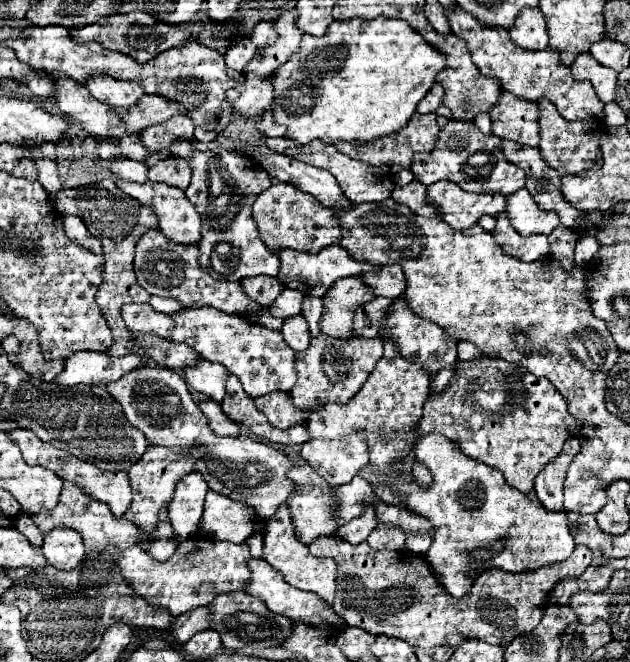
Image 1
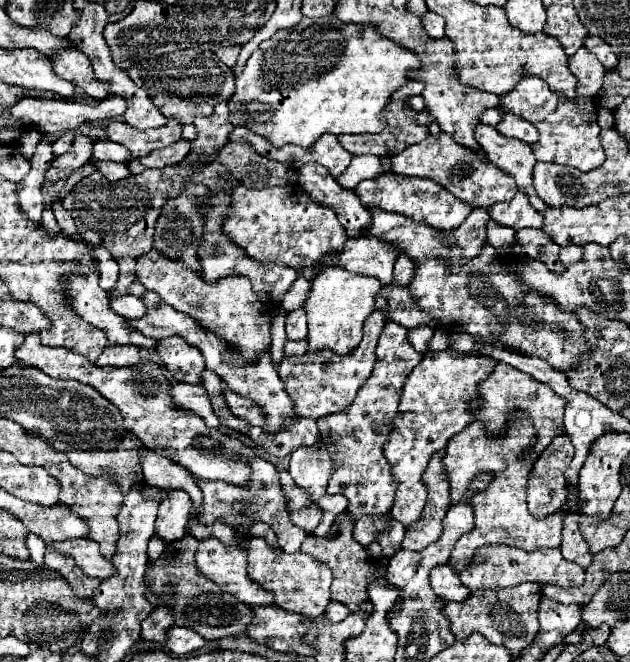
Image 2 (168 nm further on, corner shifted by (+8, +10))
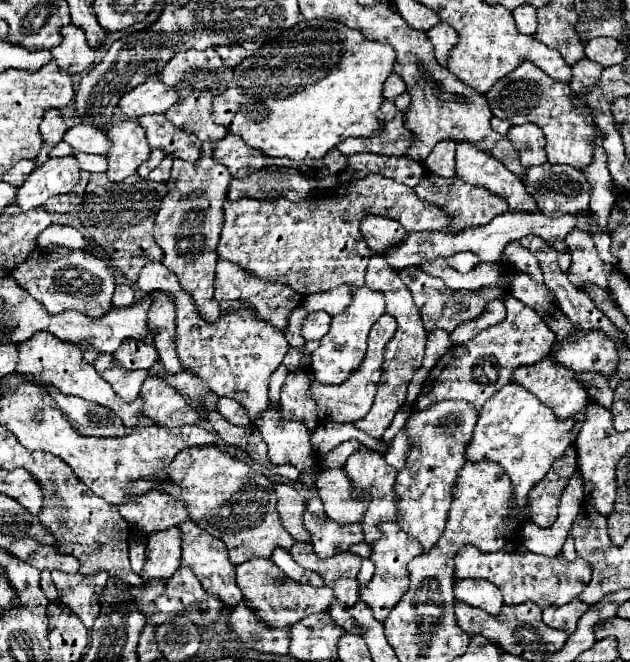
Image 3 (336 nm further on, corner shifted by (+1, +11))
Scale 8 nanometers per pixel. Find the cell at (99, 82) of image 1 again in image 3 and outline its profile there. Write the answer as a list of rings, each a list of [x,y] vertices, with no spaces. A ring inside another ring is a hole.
[[[66,25],[60,29],[60,33],[62,33],[62,43],[50,51],[58,61],[58,67],[70,69],[72,75],[86,71],[94,63],[94,49],[86,45],[82,29]]]

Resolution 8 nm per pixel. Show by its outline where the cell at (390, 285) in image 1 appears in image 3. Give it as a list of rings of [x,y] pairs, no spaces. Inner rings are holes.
[[[446,259],[432,261],[430,265],[422,265],[426,273],[432,277],[444,279],[450,289],[482,289],[494,281],[498,281],[498,265],[496,263],[478,263],[470,273],[458,273],[456,269],[446,265]]]

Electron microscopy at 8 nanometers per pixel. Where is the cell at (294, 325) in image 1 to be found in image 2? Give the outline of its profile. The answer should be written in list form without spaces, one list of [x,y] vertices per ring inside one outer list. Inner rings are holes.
[[[293,310],[287,314],[287,340],[305,340],[307,338],[307,316],[305,310]]]

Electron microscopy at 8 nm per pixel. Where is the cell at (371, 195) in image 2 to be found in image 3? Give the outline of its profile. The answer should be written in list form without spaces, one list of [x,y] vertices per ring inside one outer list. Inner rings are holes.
[[[370,175],[362,181],[354,181],[350,185],[334,185],[330,189],[316,189],[306,197],[306,201],[224,201],[224,227],[220,241],[216,245],[218,259],[240,265],[244,271],[282,285],[292,287],[298,295],[308,297],[312,293],[324,293],[336,289],[346,283],[352,287],[364,287],[364,273],[372,251],[360,233],[360,221],[368,215],[390,217],[398,221],[406,231],[442,231],[446,227],[446,215],[442,209],[418,199],[414,189],[406,185],[398,185],[386,177]]]

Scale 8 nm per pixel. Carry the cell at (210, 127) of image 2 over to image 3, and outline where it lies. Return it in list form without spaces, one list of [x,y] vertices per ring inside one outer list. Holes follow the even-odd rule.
[[[202,143],[202,161],[192,165],[188,161],[174,161],[168,195],[164,197],[154,221],[154,239],[164,249],[164,265],[178,277],[180,287],[194,299],[198,315],[214,323],[220,317],[218,303],[214,301],[214,245],[222,231],[222,203],[226,201],[226,189],[230,185],[230,173],[222,169],[212,157],[210,149],[216,143]]]

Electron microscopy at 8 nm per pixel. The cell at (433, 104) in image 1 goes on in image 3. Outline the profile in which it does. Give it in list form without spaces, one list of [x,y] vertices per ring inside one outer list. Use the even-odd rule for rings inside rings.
[[[392,73],[392,75],[386,79],[386,83],[384,83],[382,97],[384,97],[384,99],[394,99],[394,97],[398,97],[398,95],[404,93],[404,91],[406,91],[404,81],[402,81],[396,73]]]

